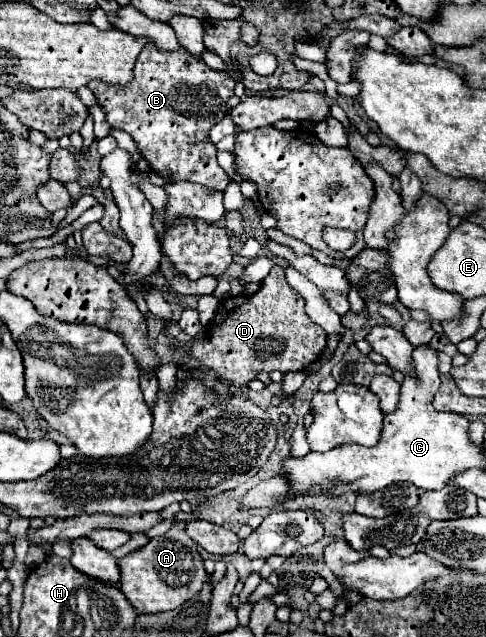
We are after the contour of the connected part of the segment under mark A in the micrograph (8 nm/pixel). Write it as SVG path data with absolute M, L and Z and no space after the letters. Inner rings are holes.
M185 524L181 528L173 526L165 536L149 540L143 548L123 556L119 560L121 570L121 592L131 602L137 614L155 614L179 608L183 602L191 600L203 588L207 572L203 568L203 558L197 550L197 544L187 536ZM187 586L195 586L191 592Z

